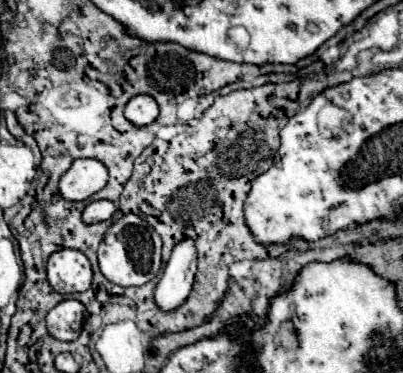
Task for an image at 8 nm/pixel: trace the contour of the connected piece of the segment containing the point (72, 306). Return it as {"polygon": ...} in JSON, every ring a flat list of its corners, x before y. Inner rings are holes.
{"polygon":[[72,298,56,304,46,316,48,332,56,340,64,340,64,342,76,340,82,332,84,312,86,312,86,308,78,300,72,300]]}

